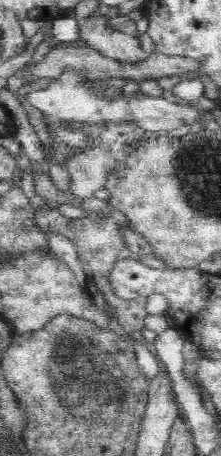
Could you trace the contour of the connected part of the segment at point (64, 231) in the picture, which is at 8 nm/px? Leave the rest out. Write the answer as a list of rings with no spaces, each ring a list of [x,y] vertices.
[[[44,203],[35,215],[36,223],[39,229],[44,233],[62,235],[71,240],[76,247],[83,270],[88,279],[106,293],[108,299],[108,290],[111,289],[109,274],[117,262],[121,260],[140,260],[138,256],[127,249],[114,218],[103,218],[92,220],[89,218],[72,219],[61,215],[58,210],[49,209]]]

